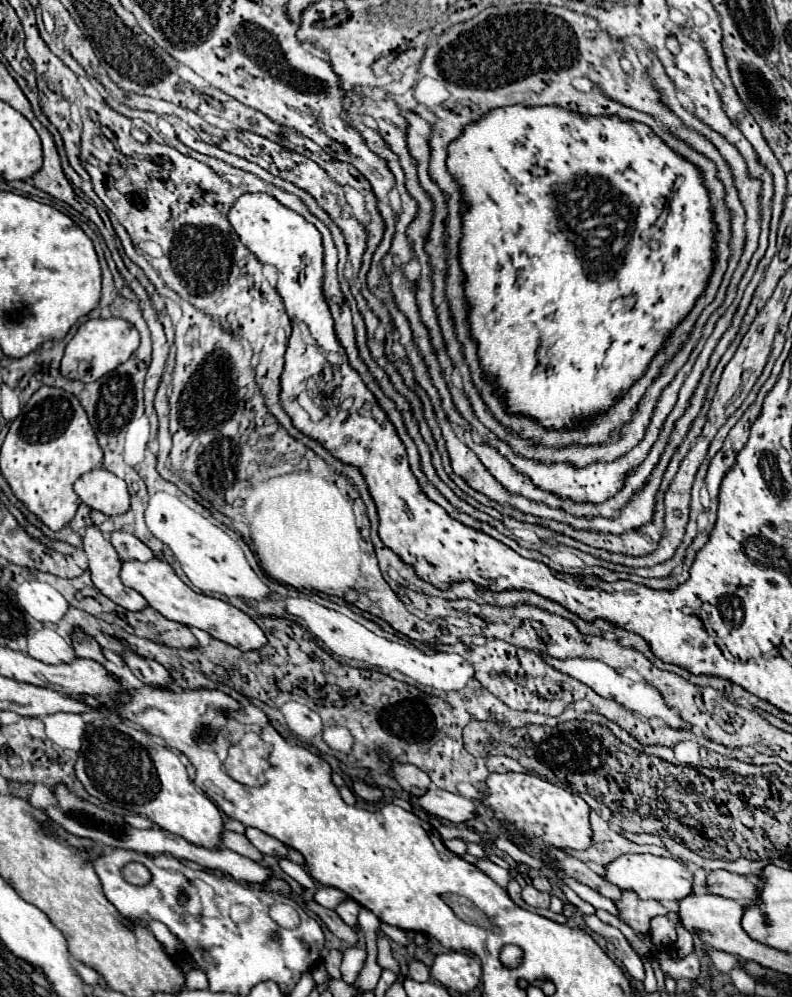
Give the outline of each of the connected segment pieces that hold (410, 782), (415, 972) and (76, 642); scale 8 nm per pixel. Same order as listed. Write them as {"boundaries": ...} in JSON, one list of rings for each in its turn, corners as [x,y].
{"boundaries":[[[[391,761],[391,775],[397,779],[397,783],[415,795],[423,795],[431,783],[431,779],[427,777],[427,773],[423,773],[419,767],[411,765],[411,763],[397,763]]],[[[409,961],[407,969],[409,969],[407,975],[411,979],[415,979],[415,981],[427,981],[429,979],[429,969],[427,969],[427,965],[423,961]]],[[[83,631],[73,633],[73,649],[75,649],[75,655],[81,659],[93,659],[97,663],[107,661],[103,651],[101,651],[101,645],[93,637],[85,635]]]]}

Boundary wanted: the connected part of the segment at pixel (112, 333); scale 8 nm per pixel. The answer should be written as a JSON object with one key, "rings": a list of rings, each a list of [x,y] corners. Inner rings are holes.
{"rings":[[[89,319],[79,325],[73,339],[67,343],[63,359],[61,359],[61,373],[67,379],[81,379],[83,383],[97,381],[99,377],[107,375],[121,363],[125,363],[131,353],[139,347],[139,333],[123,319]]]}

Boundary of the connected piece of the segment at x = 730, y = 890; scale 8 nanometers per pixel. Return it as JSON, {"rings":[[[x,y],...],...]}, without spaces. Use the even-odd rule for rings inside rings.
{"rings":[[[719,869],[719,871],[711,871],[707,875],[705,891],[711,893],[711,895],[733,899],[733,901],[749,903],[749,901],[755,899],[757,887],[759,887],[759,881],[755,881],[755,879],[747,881],[741,875],[735,875],[735,873]]]}

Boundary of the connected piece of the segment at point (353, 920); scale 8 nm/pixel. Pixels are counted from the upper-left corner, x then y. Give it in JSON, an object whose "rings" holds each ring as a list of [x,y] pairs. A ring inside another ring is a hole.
{"rings":[[[353,899],[343,901],[335,911],[337,911],[337,915],[339,915],[349,927],[357,927],[357,925],[359,925],[359,923],[357,923],[357,915],[359,915],[359,911],[361,911],[361,905],[355,903]]]}

